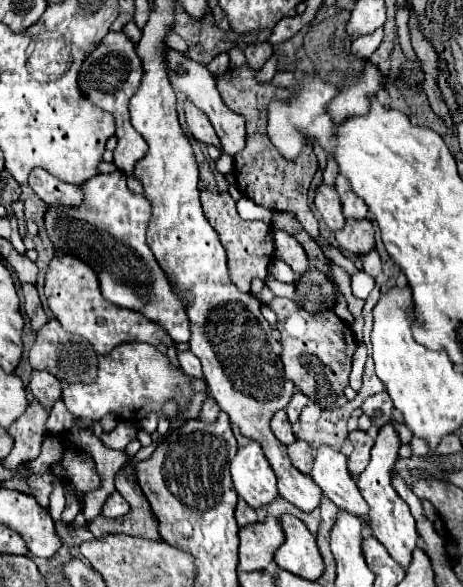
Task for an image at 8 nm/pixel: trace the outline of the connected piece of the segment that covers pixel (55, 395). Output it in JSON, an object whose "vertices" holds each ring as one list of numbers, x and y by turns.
{"vertices":[[32,371,32,379,30,379,30,389,34,399,44,407,44,409,52,409,52,405,60,399,60,381,46,373,46,371]]}

